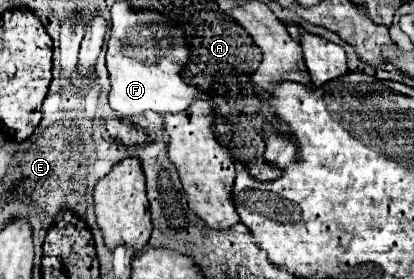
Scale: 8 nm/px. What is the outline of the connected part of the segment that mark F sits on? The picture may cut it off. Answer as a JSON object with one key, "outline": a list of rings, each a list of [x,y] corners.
{"outline":[[[109,38],[107,70],[111,80],[109,106],[121,116],[137,116],[147,110],[153,110],[159,114],[183,112],[193,102],[193,98],[197,98],[197,94],[201,92],[195,86],[189,86],[189,84],[183,86],[183,80],[181,80],[181,86],[169,86],[169,80],[165,80],[163,70],[157,64],[149,64],[149,62],[137,60],[137,56],[129,56],[129,50],[123,38]]]}

